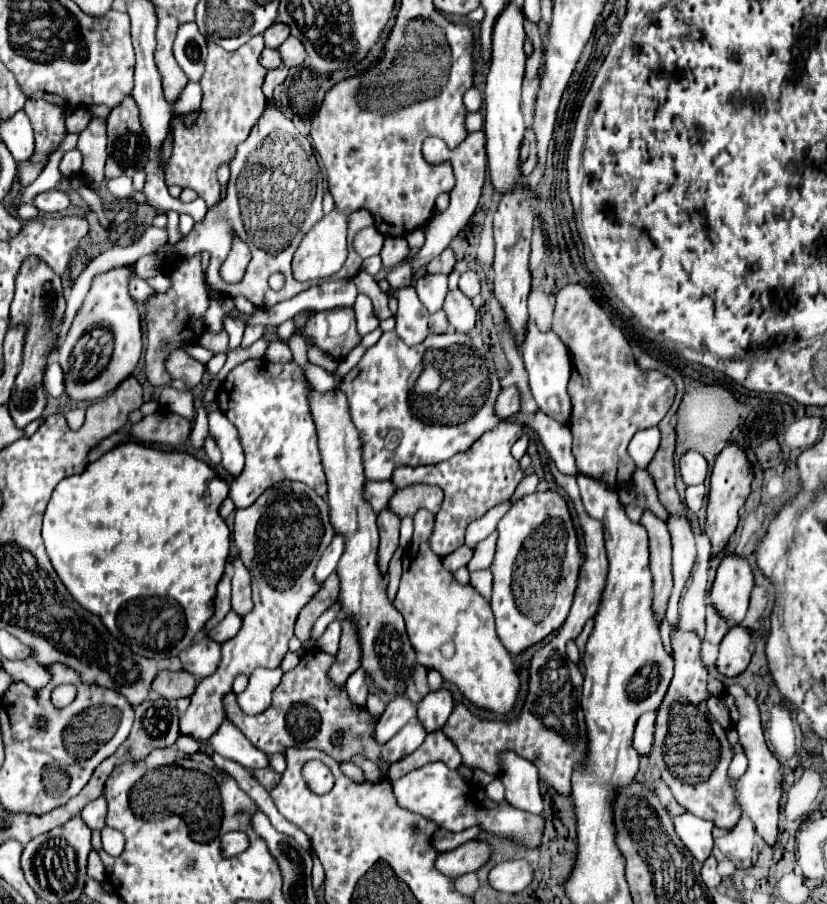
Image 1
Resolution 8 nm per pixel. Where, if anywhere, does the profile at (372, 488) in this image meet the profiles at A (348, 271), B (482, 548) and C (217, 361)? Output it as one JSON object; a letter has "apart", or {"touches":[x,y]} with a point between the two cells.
{"A":"apart","B":"apart","C":"apart"}

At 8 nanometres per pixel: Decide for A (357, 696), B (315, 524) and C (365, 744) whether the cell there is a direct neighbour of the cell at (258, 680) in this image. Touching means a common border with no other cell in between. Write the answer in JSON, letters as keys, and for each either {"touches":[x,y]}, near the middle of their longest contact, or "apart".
{"A":"apart","B":{"touches":[263,667]},"C":{"touches":[261,711]}}

